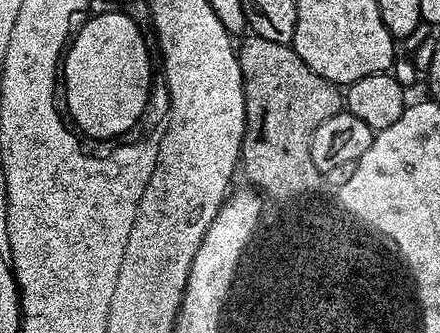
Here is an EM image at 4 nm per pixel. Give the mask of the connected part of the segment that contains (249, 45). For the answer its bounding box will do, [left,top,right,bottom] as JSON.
[238,34,345,200]

